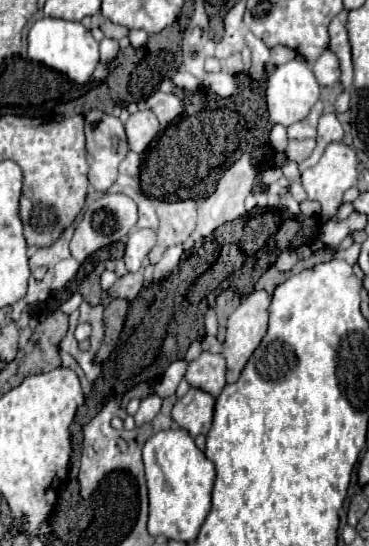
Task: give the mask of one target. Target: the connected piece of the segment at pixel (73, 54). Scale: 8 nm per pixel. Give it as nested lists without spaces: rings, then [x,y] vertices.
[[[43,17],[33,23],[27,43],[29,43],[29,59],[31,61],[43,63],[51,69],[57,69],[75,83],[87,83],[99,63],[99,43],[93,39],[91,31],[85,29],[83,23],[77,23],[77,21]]]

